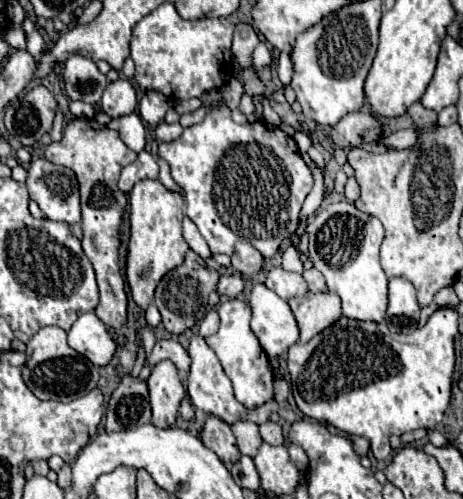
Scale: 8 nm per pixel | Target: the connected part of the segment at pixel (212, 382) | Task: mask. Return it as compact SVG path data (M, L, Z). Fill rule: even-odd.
M192 336L190 342L188 342L188 348L186 348L192 364L190 364L190 372L188 372L188 394L190 394L190 400L192 404L198 408L198 410L204 410L206 414L212 414L212 416L218 416L220 420L232 424L236 420L252 420L256 424L262 424L268 420L268 416L278 410L278 404L272 400L272 402L266 402L264 406L260 408L254 408L254 410L248 410L244 408L236 398L234 398L234 392L232 392L232 382L228 380L228 376L224 374L224 370L220 368L220 362L216 358L216 354L208 348L208 344L204 342L202 336Z

